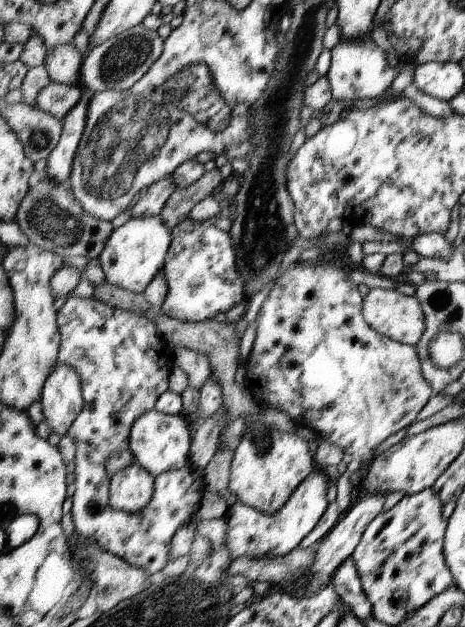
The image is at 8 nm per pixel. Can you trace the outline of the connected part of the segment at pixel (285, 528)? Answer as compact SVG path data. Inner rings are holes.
M314 470L295 490L285 506L275 514L268 515L239 500L230 506L225 518L228 520L226 547L233 559L242 556L251 558L282 557L289 554L315 528L327 508L327 478L321 470Z

